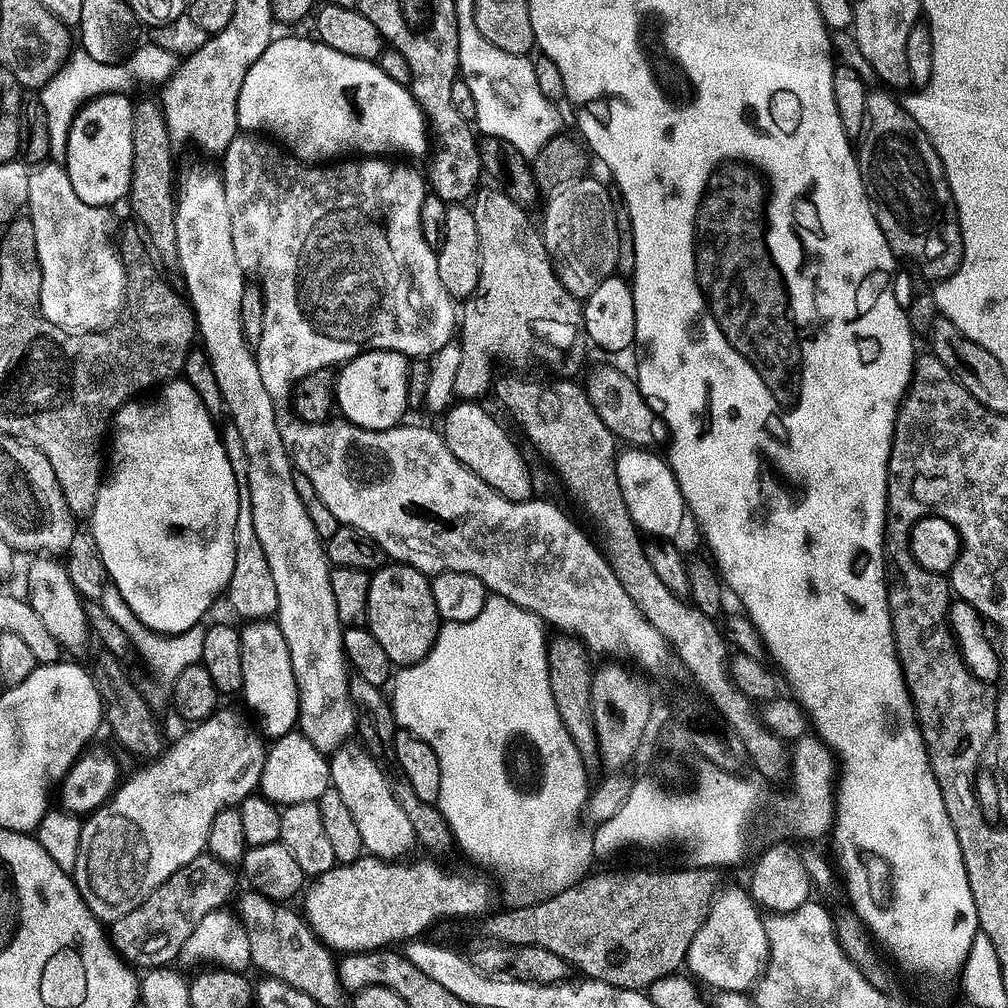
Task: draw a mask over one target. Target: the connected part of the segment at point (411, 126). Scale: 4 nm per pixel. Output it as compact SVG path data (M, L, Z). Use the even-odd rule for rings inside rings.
M273 39L242 86L242 98L238 102L241 129L248 134L260 134L256 132L264 131L277 136L297 161L308 166L335 161L340 158L335 156L340 156L343 152L356 152L352 154L359 154L364 158L388 158L393 155L391 152L427 157L430 124L411 91L388 77L379 63L355 60L312 40Z

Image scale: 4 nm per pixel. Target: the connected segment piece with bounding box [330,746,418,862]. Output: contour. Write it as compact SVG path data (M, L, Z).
M352 747L339 749L331 759L333 789L345 799L361 831L364 849L371 857L391 862L405 859L404 856L418 844L411 821L394 798L392 784L380 772L372 757L363 749Z

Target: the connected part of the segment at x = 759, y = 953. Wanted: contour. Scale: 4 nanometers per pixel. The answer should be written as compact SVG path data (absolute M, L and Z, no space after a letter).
M725 887L717 895L712 912L706 918L706 924L702 926L702 930L698 931L698 936L690 946L686 963L687 971L701 985L709 984L710 987L717 988L717 993L751 993L763 978L768 969L768 960L771 958L770 939L767 937L764 921L765 917L761 909L743 887L742 889Z

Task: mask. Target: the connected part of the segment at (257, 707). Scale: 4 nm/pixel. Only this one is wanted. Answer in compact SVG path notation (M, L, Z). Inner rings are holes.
M252 622L243 629L242 670L242 699L260 715L260 724L264 727L263 735L268 738L289 736L300 723L300 691L294 678L290 650L286 646L286 638L279 623Z

